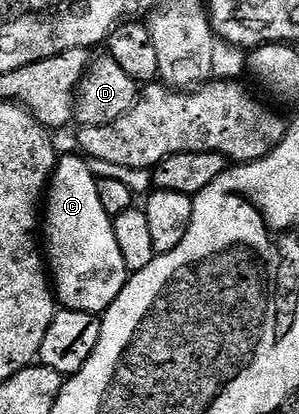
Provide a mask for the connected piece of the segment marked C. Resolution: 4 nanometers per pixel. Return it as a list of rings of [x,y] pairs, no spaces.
[[[74,155],[58,157],[45,193],[45,256],[58,303],[66,310],[102,314],[121,294],[129,273],[117,246],[113,218],[101,207],[91,165],[82,155]]]

